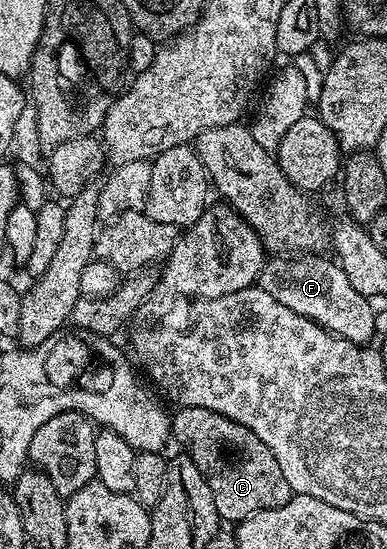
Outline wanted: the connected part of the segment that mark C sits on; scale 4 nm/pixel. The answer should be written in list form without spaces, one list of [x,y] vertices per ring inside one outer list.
[[[177,407],[171,415],[171,435],[174,440],[186,443],[187,453],[199,465],[199,473],[211,485],[211,497],[215,497],[215,509],[218,520],[225,519],[230,525],[236,525],[242,519],[251,517],[260,511],[275,509],[279,505],[287,505],[295,492],[291,485],[287,485],[287,477],[283,477],[283,469],[279,469],[279,461],[275,461],[275,453],[251,433],[239,421],[231,421],[231,417],[223,417],[223,413],[215,413],[211,409],[199,409],[198,407]]]

